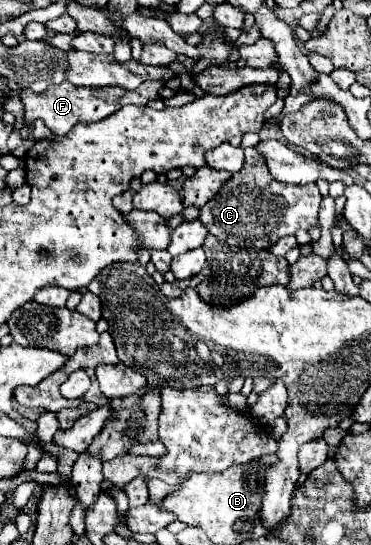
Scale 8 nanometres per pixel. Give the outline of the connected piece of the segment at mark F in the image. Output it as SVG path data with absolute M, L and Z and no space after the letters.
M59 83L59 85L51 85L47 91L43 93L33 93L29 89L21 91L21 99L25 103L25 129L23 129L23 137L27 135L27 127L33 125L35 119L43 119L45 125L55 133L55 135L67 135L77 123L95 123L101 121L105 117L109 117L111 113L119 111L123 105L147 105L147 101L151 99L161 99L159 89L163 85L155 83L155 85L139 85L135 91L123 89L123 87L79 87L71 83Z

